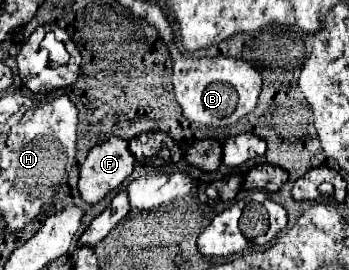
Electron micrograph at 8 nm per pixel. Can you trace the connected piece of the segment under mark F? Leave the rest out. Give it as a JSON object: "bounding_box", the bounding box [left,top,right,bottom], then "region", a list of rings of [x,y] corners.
{"bounding_box":[78,138,134,204],"region":[[[108,138],[106,142],[94,146],[90,152],[88,152],[88,158],[86,162],[82,164],[80,168],[80,182],[78,182],[78,190],[84,198],[84,202],[88,204],[96,204],[100,202],[108,192],[116,190],[134,170],[134,156],[130,154],[128,150],[128,142],[122,140],[122,138]]]}

